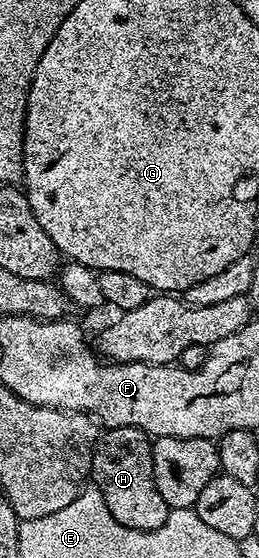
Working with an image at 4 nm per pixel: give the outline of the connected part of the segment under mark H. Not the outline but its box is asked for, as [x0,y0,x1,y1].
[90,428,168,532]

